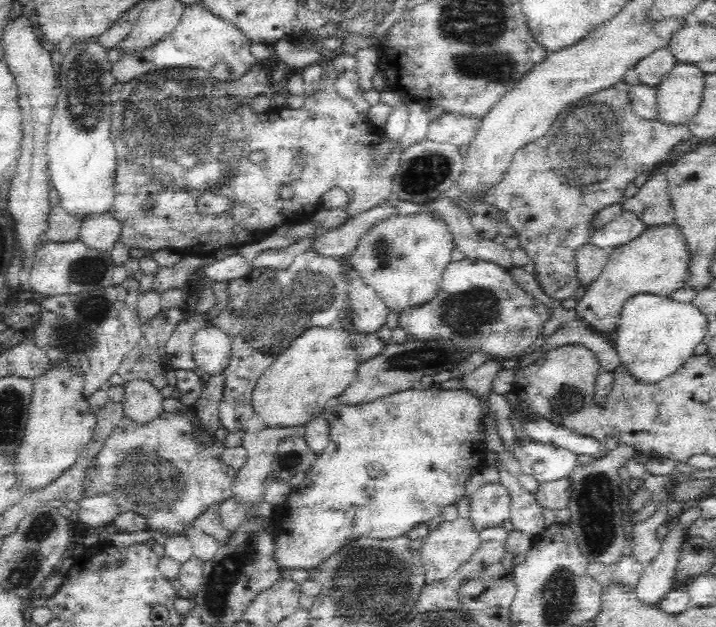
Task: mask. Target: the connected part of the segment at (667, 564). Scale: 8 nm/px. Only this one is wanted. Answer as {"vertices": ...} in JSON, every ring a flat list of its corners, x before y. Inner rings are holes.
{"vertices":[[674,521,674,528,663,541,661,554,644,567,638,584,633,590,634,598,642,606,656,606,672,590,679,562,678,547,687,536,688,531,684,528,680,531]]}

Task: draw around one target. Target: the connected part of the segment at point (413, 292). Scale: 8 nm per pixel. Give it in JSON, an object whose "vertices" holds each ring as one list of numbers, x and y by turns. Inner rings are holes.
{"vertices":[[421,212,416,216,390,218,380,222,370,232,366,232,358,242,352,256,352,268,364,279,364,282,376,291,392,314,402,314,406,310,420,308,428,304,440,291,441,276,450,260,450,253,455,246,450,244,450,231,445,222,436,214]]}

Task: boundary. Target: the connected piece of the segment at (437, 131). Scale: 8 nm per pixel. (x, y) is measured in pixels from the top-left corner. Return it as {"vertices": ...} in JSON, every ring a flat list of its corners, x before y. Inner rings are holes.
{"vertices":[[443,113,428,123,421,140,452,143,458,146,468,144,474,136,478,120,454,113]]}

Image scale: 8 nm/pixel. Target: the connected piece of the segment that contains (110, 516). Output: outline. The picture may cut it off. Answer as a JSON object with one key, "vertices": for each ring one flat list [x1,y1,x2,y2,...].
{"vertices":[[98,491,80,500,77,515,79,521,91,527,112,524,120,512,120,503,112,492]]}

